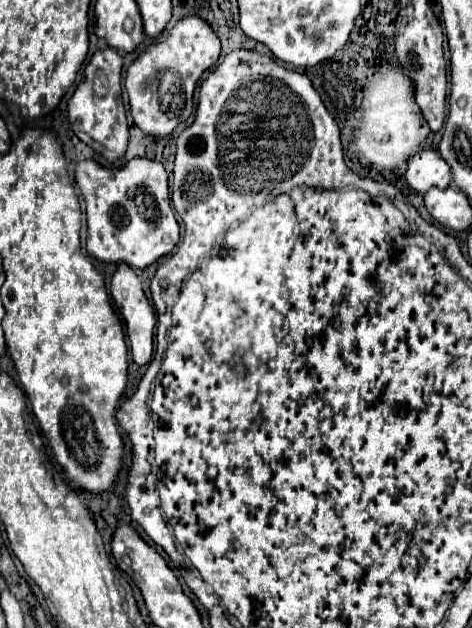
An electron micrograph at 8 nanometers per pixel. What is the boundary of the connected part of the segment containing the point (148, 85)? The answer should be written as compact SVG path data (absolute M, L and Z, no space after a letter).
M186 16L178 20L174 28L164 38L160 38L160 42L148 44L144 52L140 52L140 56L128 66L126 78L124 78L124 86L126 86L128 102L130 102L130 114L136 126L140 126L144 134L162 138L162 136L168 136L180 122L186 122L188 116L192 114L194 88L202 72L208 70L212 64L216 64L218 56L220 56L220 40L216 32L210 28L210 24L202 20L200 16Z

